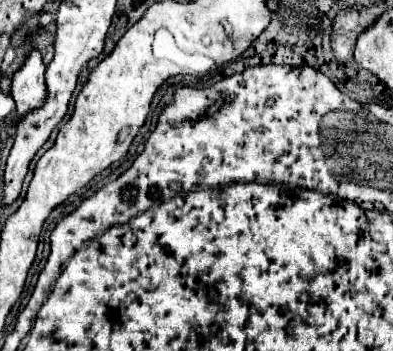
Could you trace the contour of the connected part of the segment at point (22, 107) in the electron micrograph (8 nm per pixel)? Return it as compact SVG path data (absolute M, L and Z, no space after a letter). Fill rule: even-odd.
M32 49L22 67L12 77L12 89L10 95L16 103L18 115L24 115L32 109L38 109L38 105L46 99L46 83L44 83L44 63L42 53L38 49Z

